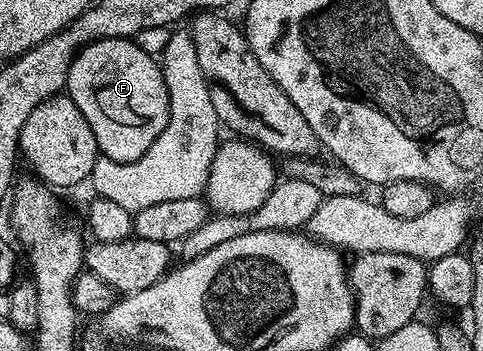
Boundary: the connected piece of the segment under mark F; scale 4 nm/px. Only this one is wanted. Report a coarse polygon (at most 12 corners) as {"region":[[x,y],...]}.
{"region":[[97,39],[65,86],[111,161],[139,161],[169,120],[160,62]]}

